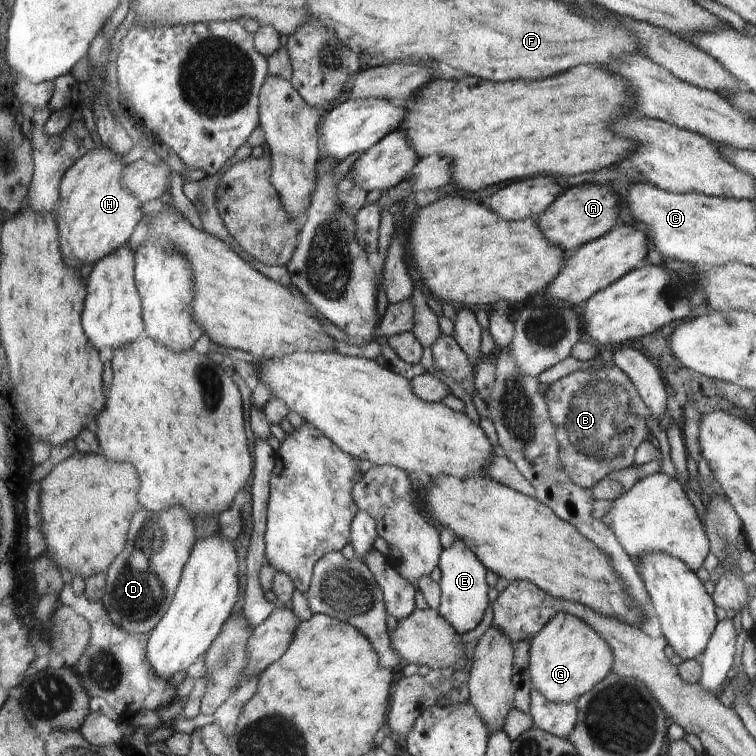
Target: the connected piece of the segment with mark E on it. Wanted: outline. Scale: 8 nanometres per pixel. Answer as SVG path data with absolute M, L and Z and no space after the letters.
M454 539L454 542L445 548L443 555L440 556L440 570L441 597L437 611L452 624L460 635L463 635L470 628L476 628L480 624L490 604L488 584L486 584L486 566L462 539Z

